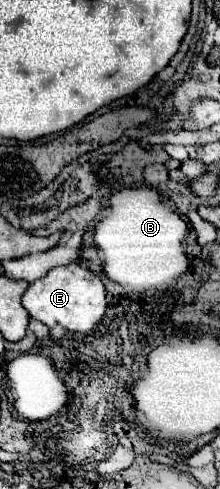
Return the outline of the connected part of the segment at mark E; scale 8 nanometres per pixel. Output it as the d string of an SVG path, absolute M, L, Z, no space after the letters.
M69 264L69 266L57 266L49 270L47 276L33 282L23 294L23 308L29 312L31 318L43 322L49 328L61 326L67 332L89 335L98 327L107 310L105 296L107 292L99 276L95 276L81 264Z

